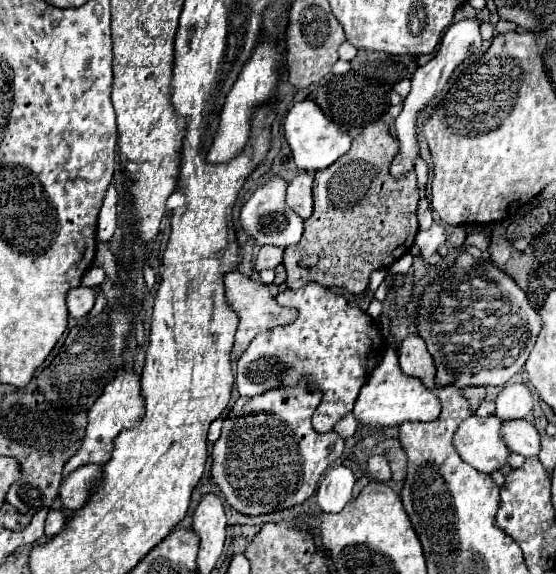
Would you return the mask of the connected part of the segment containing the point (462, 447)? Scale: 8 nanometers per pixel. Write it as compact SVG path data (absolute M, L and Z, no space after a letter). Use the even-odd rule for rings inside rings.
M478 415L466 417L462 427L454 433L454 447L460 457L484 473L504 467L508 463L510 449L500 439L500 425L502 421L494 415L486 419Z

